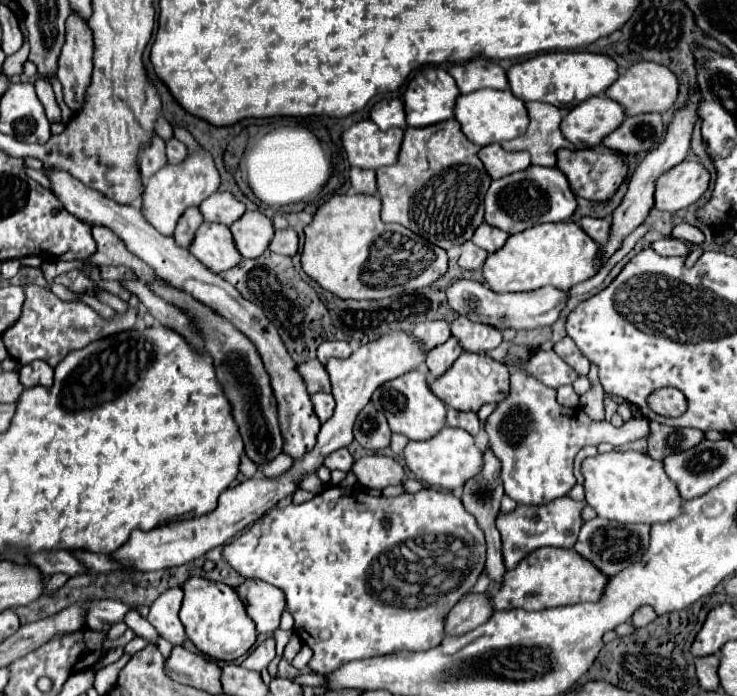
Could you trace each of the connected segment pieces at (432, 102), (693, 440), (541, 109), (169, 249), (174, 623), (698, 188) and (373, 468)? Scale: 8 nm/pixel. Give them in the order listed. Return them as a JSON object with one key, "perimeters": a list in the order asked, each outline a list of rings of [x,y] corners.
{"perimeters":[[[[424,66],[420,68],[414,78],[408,82],[404,92],[404,112],[406,112],[406,126],[412,128],[424,128],[442,120],[452,118],[452,106],[458,96],[458,88],[454,78],[442,70],[440,66]]],[[[650,422],[648,454],[656,460],[664,460],[670,454],[678,454],[694,448],[704,440],[704,432],[696,428],[672,428]]],[[[528,102],[526,110],[530,116],[526,132],[500,146],[504,150],[528,150],[534,166],[554,166],[558,148],[574,148],[558,128],[568,110],[544,102]]],[[[46,172],[46,176],[52,182],[52,192],[58,196],[58,200],[64,204],[64,208],[70,214],[74,214],[78,220],[82,220],[86,224],[102,224],[102,226],[108,226],[110,230],[114,230],[120,236],[120,240],[126,244],[126,248],[132,254],[136,254],[140,260],[144,260],[148,266],[152,266],[158,272],[158,276],[162,276],[164,280],[168,280],[176,288],[184,288],[186,292],[194,294],[196,300],[200,300],[200,302],[208,304],[210,308],[214,308],[216,312],[220,312],[226,320],[230,320],[242,334],[246,334],[254,342],[258,354],[262,356],[266,372],[270,374],[272,390],[278,400],[278,418],[280,418],[280,428],[282,428],[282,438],[284,438],[284,452],[290,454],[292,458],[304,456],[316,444],[320,420],[314,412],[310,394],[306,390],[306,382],[300,376],[296,362],[290,358],[282,338],[278,336],[278,332],[270,324],[270,320],[264,316],[262,308],[258,308],[256,304],[250,304],[250,300],[242,298],[240,292],[232,284],[228,284],[218,274],[210,272],[206,266],[202,266],[198,260],[194,260],[194,256],[190,256],[190,252],[186,248],[176,246],[172,236],[162,236],[152,224],[146,224],[146,218],[142,216],[142,212],[136,204],[134,206],[132,204],[118,204],[118,202],[106,198],[104,194],[74,180],[66,172]]],[[[170,588],[168,592],[160,594],[148,614],[148,622],[158,630],[162,638],[166,638],[172,646],[182,646],[186,642],[184,626],[178,618],[180,606],[182,606],[182,588]]],[[[684,160],[656,180],[654,208],[678,212],[694,204],[708,188],[710,174],[696,160]]],[[[378,454],[358,458],[352,466],[352,472],[362,486],[378,488],[378,490],[390,484],[402,484],[402,480],[406,478],[402,466],[396,460]]]]}

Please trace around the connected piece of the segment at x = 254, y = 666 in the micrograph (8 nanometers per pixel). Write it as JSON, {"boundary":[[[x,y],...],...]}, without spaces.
{"boundary":[[[268,636],[264,642],[260,642],[256,646],[256,650],[242,662],[244,668],[248,670],[256,670],[260,672],[262,668],[266,668],[270,664],[270,660],[276,656],[276,648],[274,648],[274,638]]]}

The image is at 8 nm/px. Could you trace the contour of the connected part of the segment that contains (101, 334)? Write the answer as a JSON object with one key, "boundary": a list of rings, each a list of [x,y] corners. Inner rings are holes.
{"boundary":[[[26,284],[26,302],[22,308],[20,318],[2,334],[2,340],[6,344],[8,354],[18,360],[20,364],[30,364],[32,360],[44,360],[52,368],[70,352],[70,350],[80,350],[88,346],[94,340],[106,338],[114,332],[134,328],[138,310],[128,304],[128,310],[116,312],[114,318],[102,318],[94,308],[90,308],[84,302],[64,302],[58,296],[54,296],[50,290],[44,290],[34,284]]]}

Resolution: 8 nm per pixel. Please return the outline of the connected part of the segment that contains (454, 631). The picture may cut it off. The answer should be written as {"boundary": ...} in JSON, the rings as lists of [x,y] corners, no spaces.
{"boundary":[[[468,594],[464,596],[446,618],[446,634],[458,636],[478,628],[480,624],[488,622],[494,614],[494,606],[490,594]]]}

